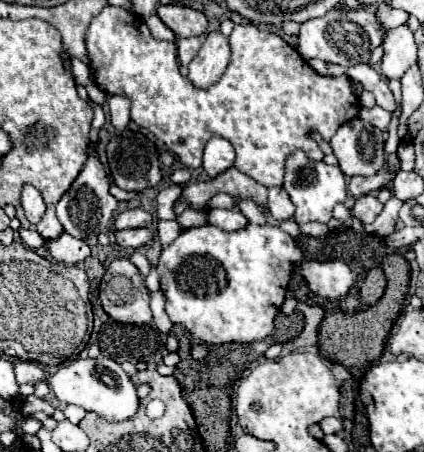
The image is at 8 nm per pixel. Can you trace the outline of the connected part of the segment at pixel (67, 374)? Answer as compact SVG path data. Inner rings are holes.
M98 356L98 358L76 358L64 366L58 368L56 374L48 378L50 388L54 390L56 398L66 404L76 404L86 408L88 412L96 412L98 416L110 420L110 422L120 422L136 414L138 410L138 396L136 388L130 382L128 374L120 368L110 358Z

